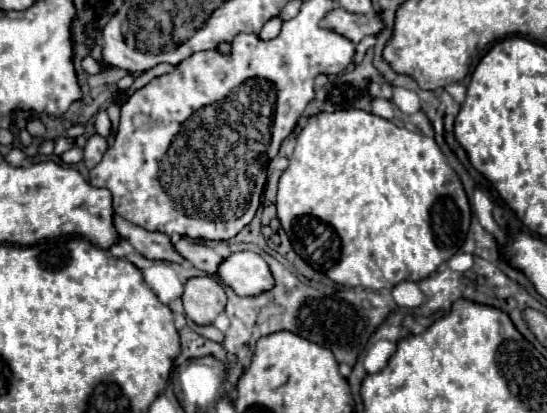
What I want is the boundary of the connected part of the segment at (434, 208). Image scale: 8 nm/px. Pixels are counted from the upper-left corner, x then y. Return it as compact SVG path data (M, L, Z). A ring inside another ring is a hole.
M354 108L338 110L338 112L330 112L330 114L322 112L322 114L308 118L308 124L302 128L302 132L296 138L296 148L294 148L294 154L290 156L290 164L284 170L284 174L280 176L276 208L278 208L278 218L280 218L282 228L286 230L296 254L306 264L310 264L314 270L326 274L330 280L334 280L342 286L360 286L366 290L392 290L396 284L404 282L404 280L420 282L420 280L428 278L432 272L438 270L438 266L442 262L446 262L460 250L460 246L466 240L466 232L470 226L470 214L472 214L464 186L462 186L460 178L456 176L456 172L446 162L446 158L440 152L434 138L428 138L422 132L408 130L406 126L398 126L390 120L376 116L376 114L364 112L364 110L354 110Z

